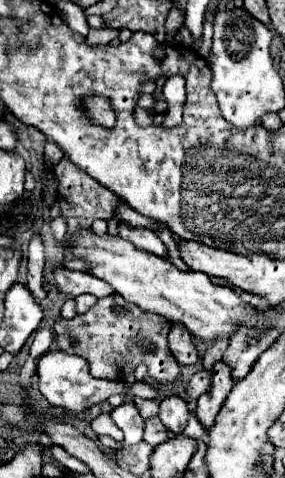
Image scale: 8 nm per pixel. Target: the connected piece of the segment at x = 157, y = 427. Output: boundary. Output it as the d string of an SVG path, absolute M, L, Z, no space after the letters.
M150 417L144 421L144 437L142 441L146 441L150 447L156 447L164 441L168 441L168 433L162 425L162 421L158 417Z

